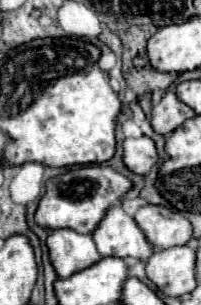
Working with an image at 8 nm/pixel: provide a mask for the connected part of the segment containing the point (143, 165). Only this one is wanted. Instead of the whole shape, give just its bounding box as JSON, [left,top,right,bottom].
[123,136,157,176]

